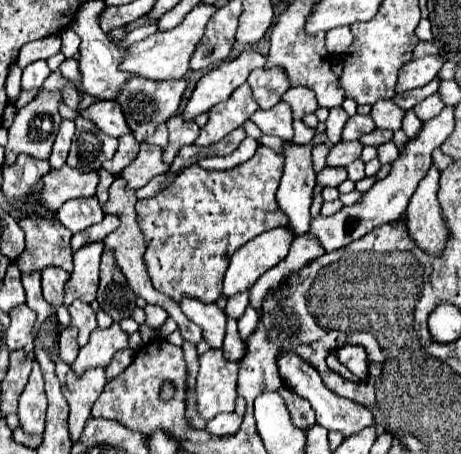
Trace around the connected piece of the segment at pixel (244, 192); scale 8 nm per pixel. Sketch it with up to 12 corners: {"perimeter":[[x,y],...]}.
{"perimeter":[[284,158],[184,168],[138,200],[152,286],[214,304],[280,226]]}

